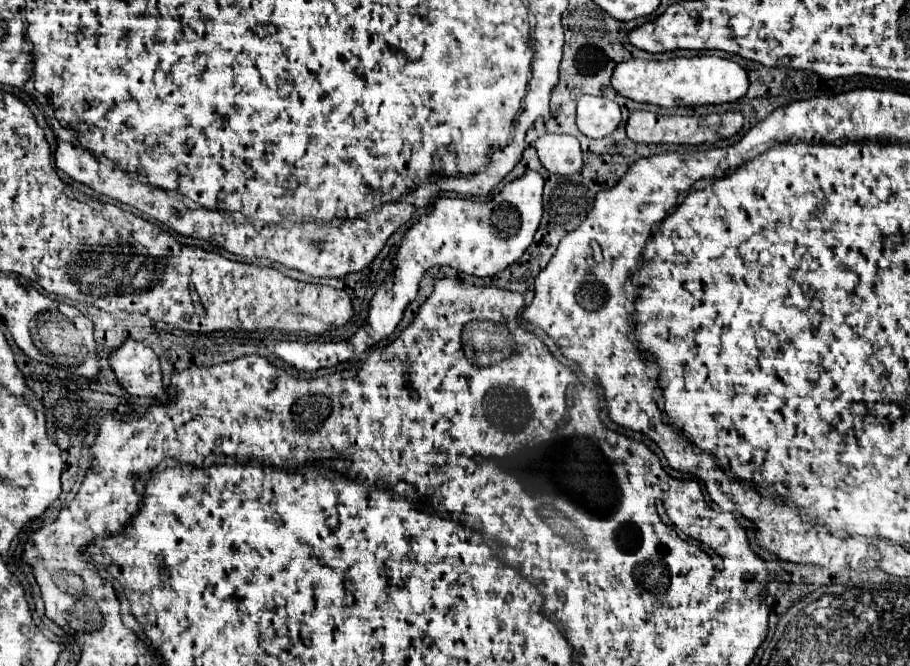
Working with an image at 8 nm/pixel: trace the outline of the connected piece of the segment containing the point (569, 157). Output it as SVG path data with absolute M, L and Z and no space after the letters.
M542 135L536 139L534 147L550 173L572 175L582 169L580 141L572 135Z

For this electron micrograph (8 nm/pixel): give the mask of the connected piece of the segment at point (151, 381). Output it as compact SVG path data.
M124 341L122 347L118 347L112 355L110 355L110 365L116 373L116 379L118 383L130 393L130 395L136 395L136 397L152 397L152 399L158 399L158 401L168 401L168 393L162 385L162 367L160 367L160 361L158 361L158 355L146 347L144 343L140 341Z

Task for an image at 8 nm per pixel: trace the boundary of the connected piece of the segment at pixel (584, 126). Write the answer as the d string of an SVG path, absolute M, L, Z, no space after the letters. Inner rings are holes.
M584 95L578 101L576 123L586 137L608 137L620 123L620 107L602 95Z

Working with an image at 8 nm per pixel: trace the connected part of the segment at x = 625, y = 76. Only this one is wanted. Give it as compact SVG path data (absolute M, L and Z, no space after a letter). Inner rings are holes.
M678 57L668 61L646 61L630 59L618 63L612 75L612 87L638 103L652 103L660 107L682 107L682 105L716 105L716 103L734 103L742 99L748 91L746 71L722 57Z

